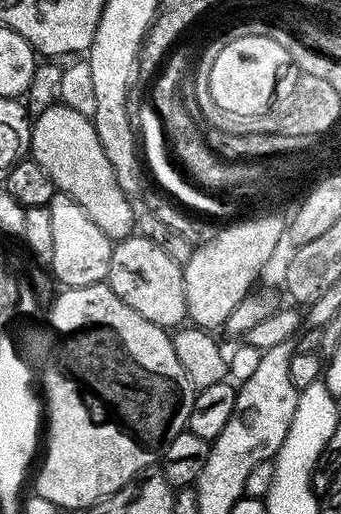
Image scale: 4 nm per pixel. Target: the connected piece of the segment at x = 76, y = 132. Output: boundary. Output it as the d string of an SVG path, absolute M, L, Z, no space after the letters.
M55 105L46 111L37 112L30 132L30 151L34 160L50 174L55 188L61 194L70 195L80 205L84 205L84 213L88 213L88 217L92 217L92 221L96 221L96 225L104 229L111 241L125 239L135 230L136 210L134 211L133 205L130 204L133 203L131 196L126 195L124 189L120 189L116 173L96 137L94 124L87 116L76 113L76 109L65 105Z

